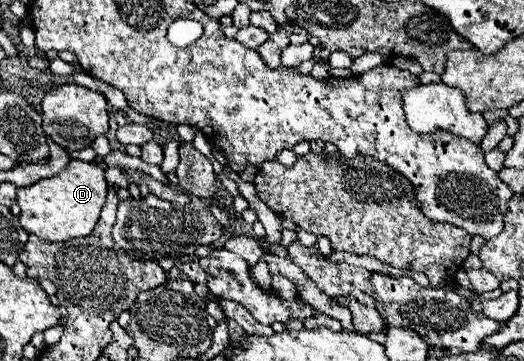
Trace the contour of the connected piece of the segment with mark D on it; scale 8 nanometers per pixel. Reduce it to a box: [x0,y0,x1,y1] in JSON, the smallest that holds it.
[17,161,107,241]

